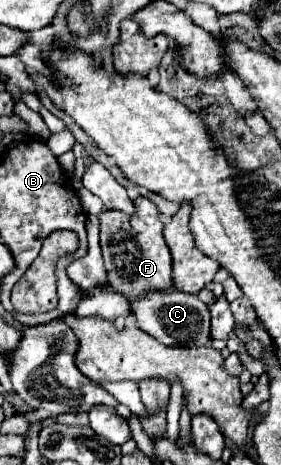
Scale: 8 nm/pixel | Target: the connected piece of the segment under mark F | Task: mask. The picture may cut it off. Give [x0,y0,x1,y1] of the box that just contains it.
[101,196,173,300]

